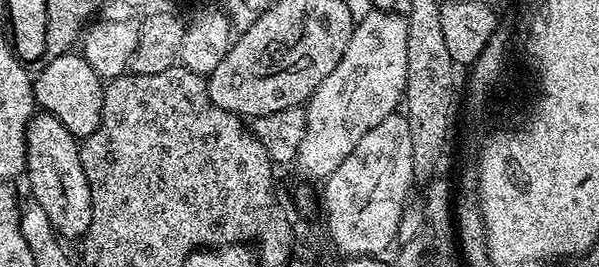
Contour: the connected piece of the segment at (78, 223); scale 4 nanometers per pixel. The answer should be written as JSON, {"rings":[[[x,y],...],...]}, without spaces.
{"rings":[[[47,113],[33,114],[26,129],[26,180],[32,190],[31,198],[50,217],[57,236],[65,241],[83,240],[90,229],[92,198],[90,185],[80,160],[80,143],[77,136],[71,135],[58,121],[58,117]]]}

